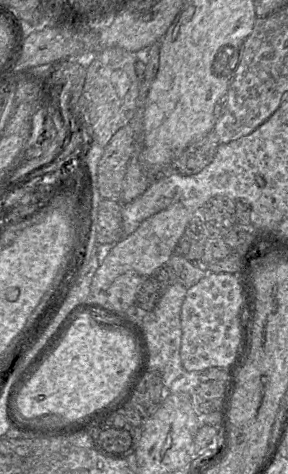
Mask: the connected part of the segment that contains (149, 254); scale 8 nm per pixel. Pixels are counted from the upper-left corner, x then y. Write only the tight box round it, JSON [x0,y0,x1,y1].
[91,204,192,293]

